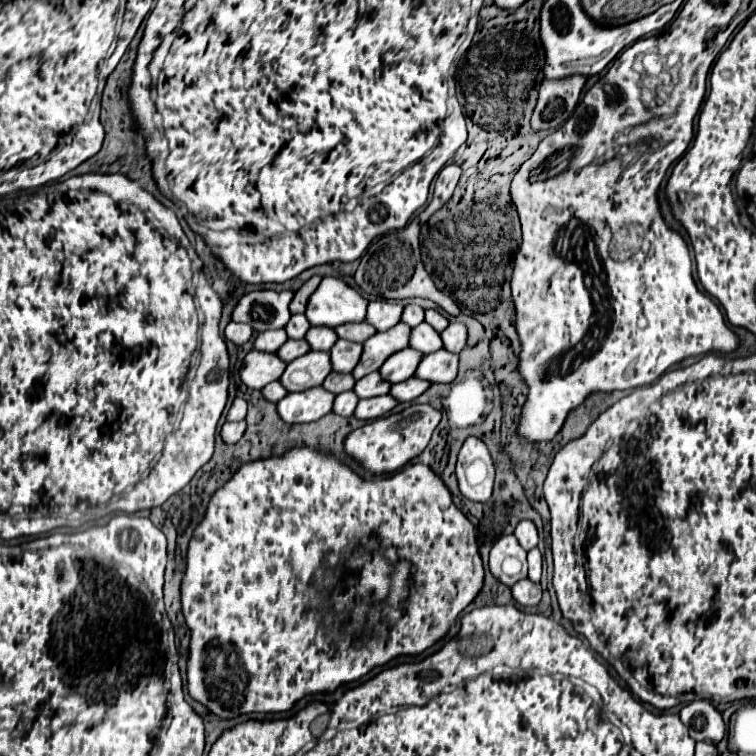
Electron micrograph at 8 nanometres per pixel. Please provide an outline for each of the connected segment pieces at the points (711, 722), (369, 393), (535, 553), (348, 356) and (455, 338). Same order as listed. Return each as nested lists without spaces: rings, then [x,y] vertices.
[[[695,700],[687,704],[681,710],[681,722],[689,728],[691,738],[699,742],[719,744],[727,734],[721,712],[715,710],[715,706],[709,700]]]
[[[373,372],[361,380],[357,380],[355,384],[355,392],[359,398],[373,398],[373,396],[381,396],[381,394],[389,394],[391,384],[387,380],[381,378],[379,372]]]
[[[533,548],[533,550],[529,550],[529,554],[527,554],[527,560],[529,560],[529,580],[533,580],[533,582],[539,582],[539,578],[541,578],[541,562],[543,562],[539,548]]]
[[[337,340],[337,344],[331,348],[331,364],[337,372],[353,372],[363,352],[363,344],[349,342],[349,340]]]
[[[451,322],[441,332],[441,338],[443,338],[445,350],[449,350],[453,354],[459,354],[465,348],[465,344],[467,344],[467,326],[461,324],[461,322]]]

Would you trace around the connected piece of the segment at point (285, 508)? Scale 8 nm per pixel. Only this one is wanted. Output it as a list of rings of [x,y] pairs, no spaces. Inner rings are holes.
[[[293,448],[289,452],[285,452],[285,456],[273,456],[269,460],[253,460],[253,464],[243,464],[233,478],[223,484],[223,488],[215,490],[207,512],[201,520],[201,526],[197,526],[193,530],[191,542],[189,542],[189,550],[187,550],[187,566],[185,566],[185,574],[183,574],[183,582],[181,582],[181,606],[183,606],[183,616],[185,616],[185,624],[191,630],[191,642],[189,642],[189,660],[187,660],[187,690],[191,694],[191,698],[195,702],[201,702],[211,714],[215,714],[221,720],[233,720],[237,716],[243,714],[277,714],[277,712],[289,712],[297,700],[311,696],[311,694],[329,694],[335,692],[339,686],[346,683],[359,680],[367,675],[373,668],[385,666],[387,662],[400,655],[419,656],[421,652],[425,652],[427,648],[431,648],[433,644],[437,644],[441,638],[445,638],[445,634],[449,632],[449,628],[457,622],[457,616],[475,600],[475,596],[481,592],[483,588],[483,560],[479,554],[479,544],[477,544],[477,530],[475,526],[469,522],[469,518],[455,506],[453,496],[447,488],[447,484],[443,482],[441,476],[437,476],[429,464],[417,462],[411,464],[407,468],[403,468],[401,472],[393,474],[387,480],[365,480],[363,476],[359,476],[355,470],[351,470],[351,466],[347,466],[345,462],[341,462],[335,454],[331,452],[321,452],[319,448]],[[371,538],[381,540],[383,548],[379,546],[369,546],[367,542]],[[393,546],[399,554],[399,558],[413,558],[413,576],[417,580],[417,588],[413,588],[409,592],[409,598],[405,602],[407,612],[403,616],[403,620],[397,626],[381,626],[383,624],[383,612],[389,606],[387,598],[389,598],[389,576],[393,576],[395,572],[395,560],[391,560],[383,550]],[[341,550],[351,550],[351,554],[347,556],[345,562],[345,572],[341,570],[339,578],[335,580],[335,574],[325,576],[327,582],[333,582],[333,594],[331,594],[331,604],[329,610],[319,616],[317,620],[309,620],[303,612],[309,596],[307,596],[307,588],[313,580],[313,570],[319,570],[323,560],[325,560],[325,552],[333,552],[335,560],[341,560]],[[335,620],[347,620],[345,626],[333,626]],[[333,640],[351,640],[343,646],[347,646],[345,656],[339,656],[339,652],[335,652],[335,644],[331,644]]]

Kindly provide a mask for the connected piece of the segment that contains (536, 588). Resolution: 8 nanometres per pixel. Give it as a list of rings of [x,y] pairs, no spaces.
[[[527,578],[517,582],[513,588],[513,598],[521,604],[521,606],[537,606],[539,600],[541,600],[541,586],[539,584],[533,584],[529,582]]]

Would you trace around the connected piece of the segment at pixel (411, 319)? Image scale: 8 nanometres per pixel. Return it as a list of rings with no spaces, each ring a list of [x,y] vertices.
[[[407,304],[405,310],[403,310],[403,316],[401,316],[401,322],[409,324],[411,328],[415,328],[417,324],[421,324],[425,320],[425,310],[417,304]]]

